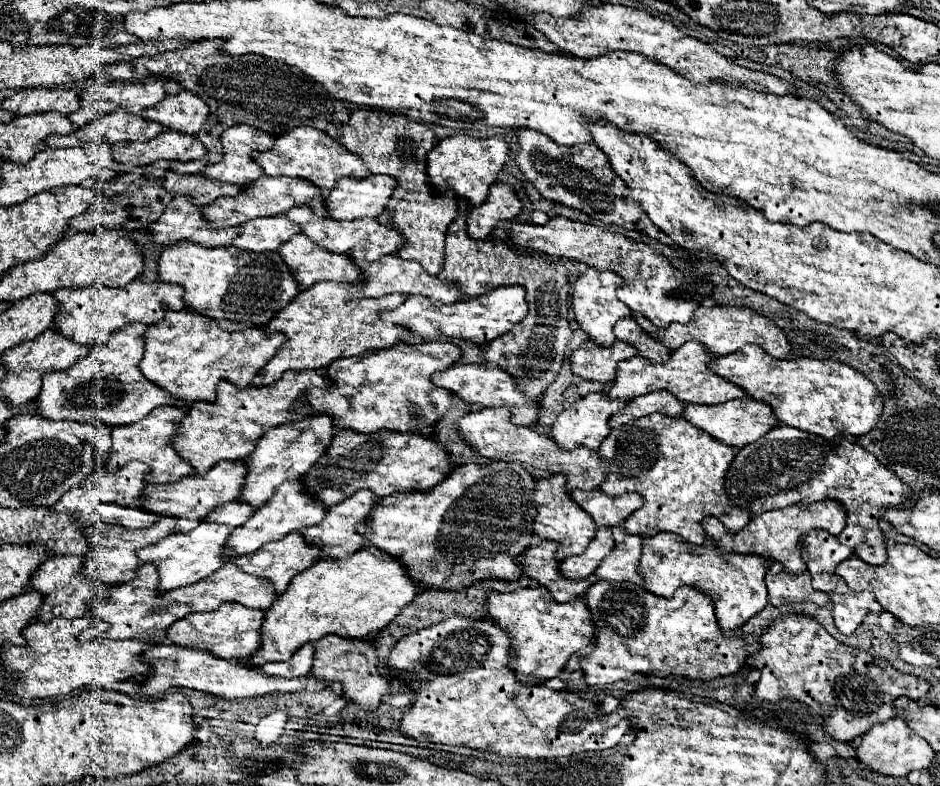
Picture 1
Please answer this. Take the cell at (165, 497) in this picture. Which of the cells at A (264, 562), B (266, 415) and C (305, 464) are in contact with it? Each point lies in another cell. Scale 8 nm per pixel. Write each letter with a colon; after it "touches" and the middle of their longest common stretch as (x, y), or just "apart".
A: apart
B: touches (217, 464)
C: touches (245, 478)

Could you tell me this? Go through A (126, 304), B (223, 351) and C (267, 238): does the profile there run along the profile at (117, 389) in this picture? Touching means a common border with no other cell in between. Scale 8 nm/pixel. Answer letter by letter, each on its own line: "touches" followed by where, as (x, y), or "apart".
A: touches (119, 328)
B: touches (146, 377)
C: apart

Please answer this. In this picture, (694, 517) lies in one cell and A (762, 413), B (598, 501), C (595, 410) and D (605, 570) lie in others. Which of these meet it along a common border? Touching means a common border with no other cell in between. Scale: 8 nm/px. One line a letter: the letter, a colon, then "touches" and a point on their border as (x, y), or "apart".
A: touches (706, 433)
B: touches (624, 493)
C: touches (603, 439)
D: touches (631, 534)

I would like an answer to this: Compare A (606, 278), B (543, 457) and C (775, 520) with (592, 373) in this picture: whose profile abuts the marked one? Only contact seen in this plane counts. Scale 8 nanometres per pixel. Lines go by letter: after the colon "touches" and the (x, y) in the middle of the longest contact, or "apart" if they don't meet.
A: touches (599, 343)
B: apart
C: apart

